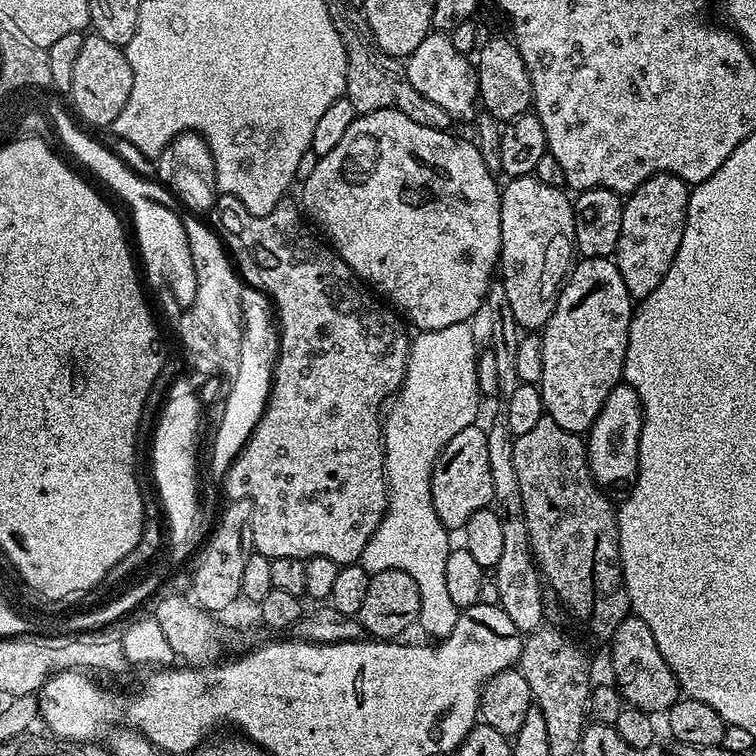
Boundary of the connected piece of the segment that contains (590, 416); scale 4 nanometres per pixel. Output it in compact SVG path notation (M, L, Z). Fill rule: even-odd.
M589 256L569 271L540 336L540 397L545 413L558 422L562 430L587 433L598 418L610 390L621 383L633 315L634 297L626 290L626 282L622 282L615 259Z

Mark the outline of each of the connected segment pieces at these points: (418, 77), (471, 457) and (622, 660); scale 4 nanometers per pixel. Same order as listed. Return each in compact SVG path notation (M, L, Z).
M433 30L428 33L426 38L422 38L418 50L414 50L414 54L406 57L404 73L408 76L410 86L414 86L414 90L418 90L418 94L422 94L422 98L430 98L430 102L434 102L434 106L442 106L442 110L446 110L446 114L451 116L453 121L469 120L472 122L476 120L480 99L476 70L473 61L465 53L454 50L454 42L449 33Z
M473 426L454 434L438 454L432 471L432 501L434 510L444 527L463 529L464 524L478 510L492 504L494 482L490 478L490 454L486 451L488 433L483 427Z
M629 614L618 624L618 629L610 637L610 658L614 672L615 685L623 701L629 706L649 714L667 713L670 706L681 697L680 684L676 675L666 665L658 651L657 643L646 622Z

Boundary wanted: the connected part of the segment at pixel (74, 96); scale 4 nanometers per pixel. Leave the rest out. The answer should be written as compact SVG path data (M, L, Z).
M95 34L85 35L82 50L78 53L74 65L74 82L70 99L71 111L85 125L93 124L96 128L107 129L122 114L122 106L126 106L126 98L130 98L132 71L128 61L128 53L121 45L106 42L106 38Z

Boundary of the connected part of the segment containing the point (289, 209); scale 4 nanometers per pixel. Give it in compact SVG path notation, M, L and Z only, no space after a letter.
M220 194L217 195L210 211L210 216L216 219L214 228L222 237L243 283L247 287L265 293L272 304L276 303L274 316L278 321L280 333L280 351L276 353L276 370L272 378L272 392L268 396L268 405L264 407L264 412L258 418L258 422L254 426L250 438L242 446L242 450L232 459L232 465L229 466L222 480L222 492L223 495L224 492L228 495L229 501L248 500L252 504L252 548L258 554L268 557L269 560L290 558L291 560L306 561L312 556L321 556L330 558L335 564L341 566L355 564L359 561L362 550L366 550L366 542L370 542L374 530L378 530L384 512L388 509L388 481L384 478L380 403L384 399L387 401L389 398L395 397L398 391L392 384L392 376L396 376L396 368L401 368L402 371L406 370L410 332L398 319L397 313L369 291L364 281L352 271L352 267L340 257L336 249L325 243L313 231L305 213L297 205L296 209L294 205L288 203L282 202L277 208L270 210L270 214L259 216L250 214L250 210L246 210L246 206L242 206L242 202L238 202L236 196Z

